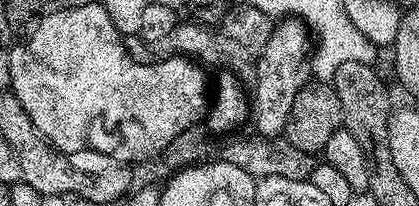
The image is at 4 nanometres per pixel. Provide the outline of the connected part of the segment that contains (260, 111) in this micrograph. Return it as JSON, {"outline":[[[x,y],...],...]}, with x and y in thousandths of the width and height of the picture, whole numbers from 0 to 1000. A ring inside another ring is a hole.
{"outline":[[[714,83],[668,87],[649,126],[642,199],[632,199],[609,325],[613,403],[597,485],[597,592],[609,592],[621,660],[673,660],[685,626],[690,529],[699,529],[699,471],[747,364],[747,170],[733,112]]]}

